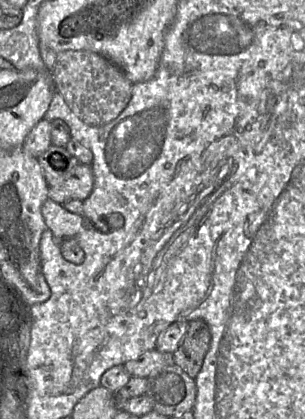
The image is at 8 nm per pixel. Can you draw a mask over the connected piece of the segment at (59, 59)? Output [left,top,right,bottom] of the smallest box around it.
[51,50,133,127]

